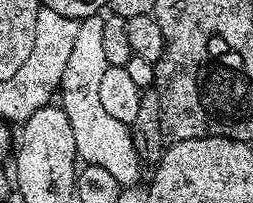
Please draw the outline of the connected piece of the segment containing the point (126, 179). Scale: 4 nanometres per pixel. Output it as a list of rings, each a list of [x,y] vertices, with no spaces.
[[[84,17],[73,39],[73,51],[69,51],[69,63],[65,63],[65,75],[61,86],[61,108],[69,115],[73,127],[73,143],[80,162],[105,167],[121,187],[140,184],[141,162],[133,147],[130,128],[108,115],[101,104],[99,87],[108,64],[105,59],[105,27],[103,17]]]

